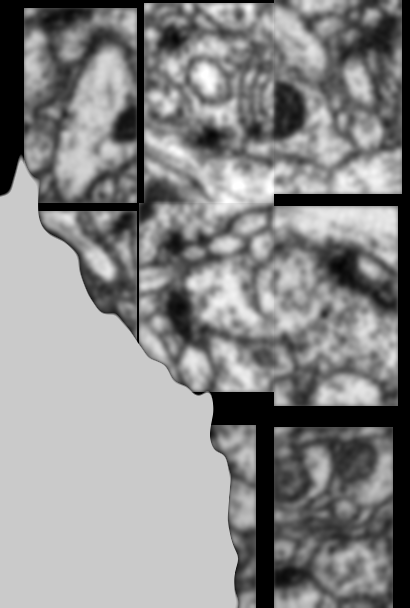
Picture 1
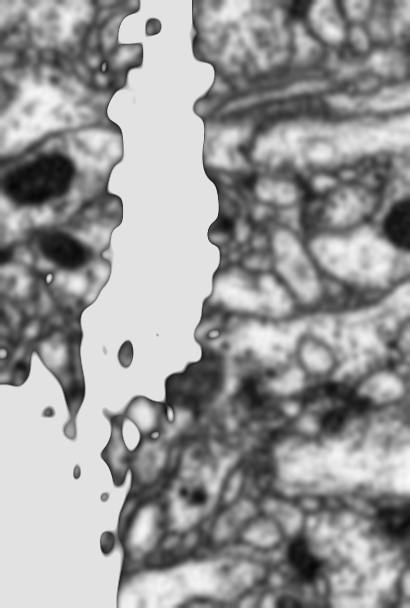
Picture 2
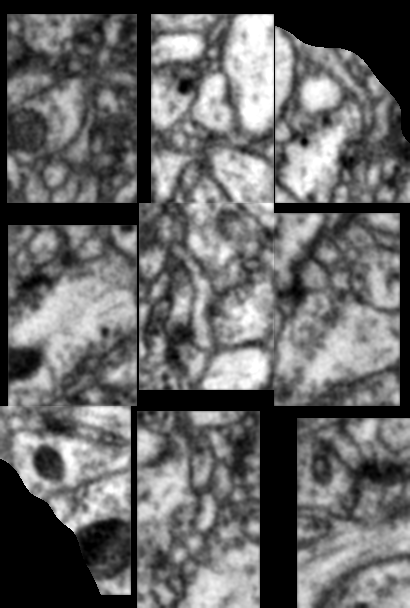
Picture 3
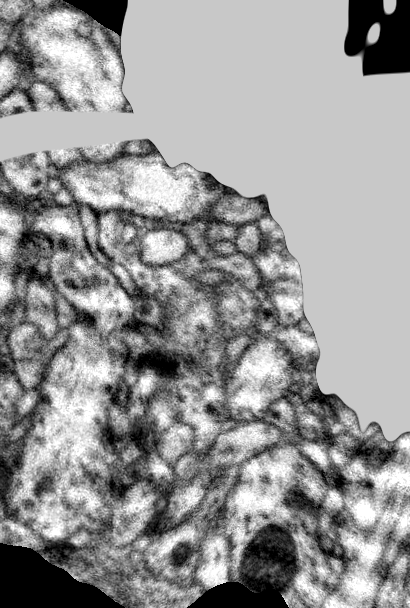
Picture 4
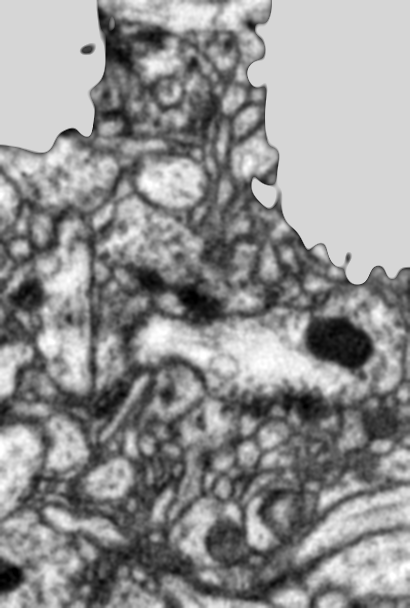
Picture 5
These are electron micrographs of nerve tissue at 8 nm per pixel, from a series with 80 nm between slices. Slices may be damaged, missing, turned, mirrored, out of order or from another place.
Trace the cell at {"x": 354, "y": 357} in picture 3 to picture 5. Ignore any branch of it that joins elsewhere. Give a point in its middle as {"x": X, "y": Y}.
{"x": 52, "y": 172}

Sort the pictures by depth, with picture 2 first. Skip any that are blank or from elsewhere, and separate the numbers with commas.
2, 4, 3, 5, 1

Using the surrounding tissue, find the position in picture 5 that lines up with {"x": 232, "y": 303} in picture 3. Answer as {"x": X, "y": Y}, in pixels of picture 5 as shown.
{"x": 148, "y": 246}

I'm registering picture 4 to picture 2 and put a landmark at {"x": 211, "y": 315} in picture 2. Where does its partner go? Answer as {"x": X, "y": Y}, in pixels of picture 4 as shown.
{"x": 236, "y": 352}

